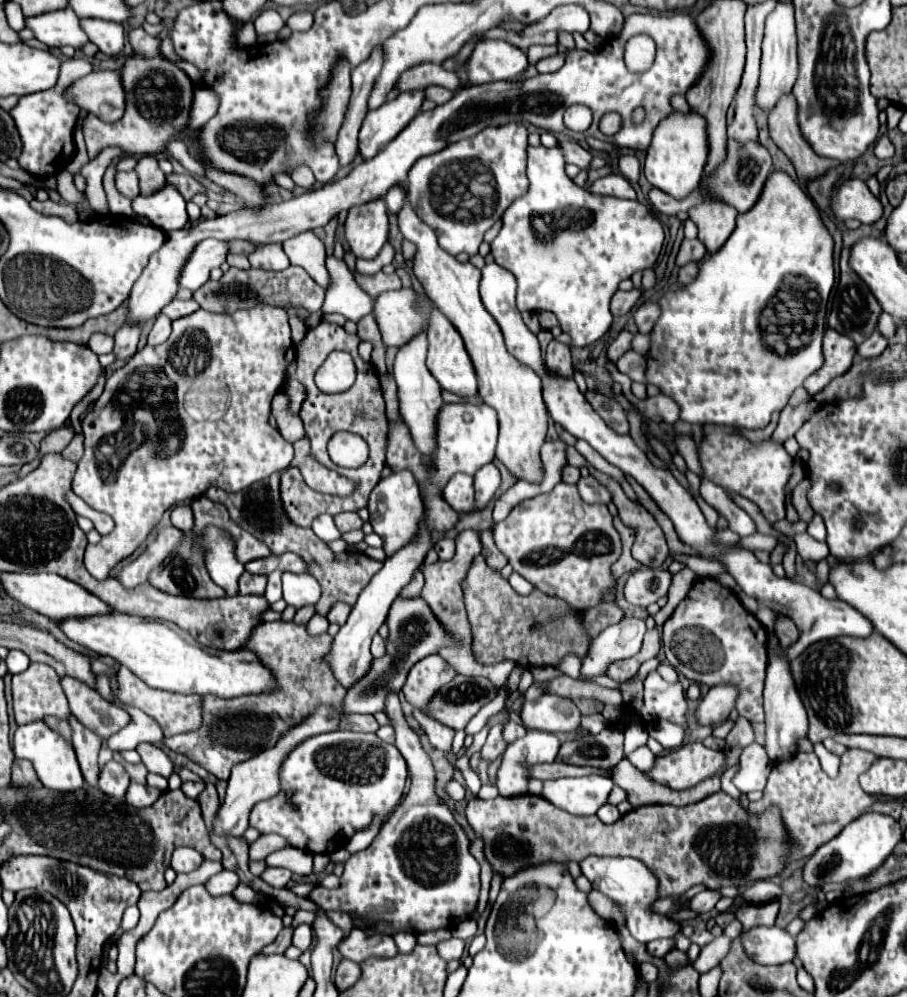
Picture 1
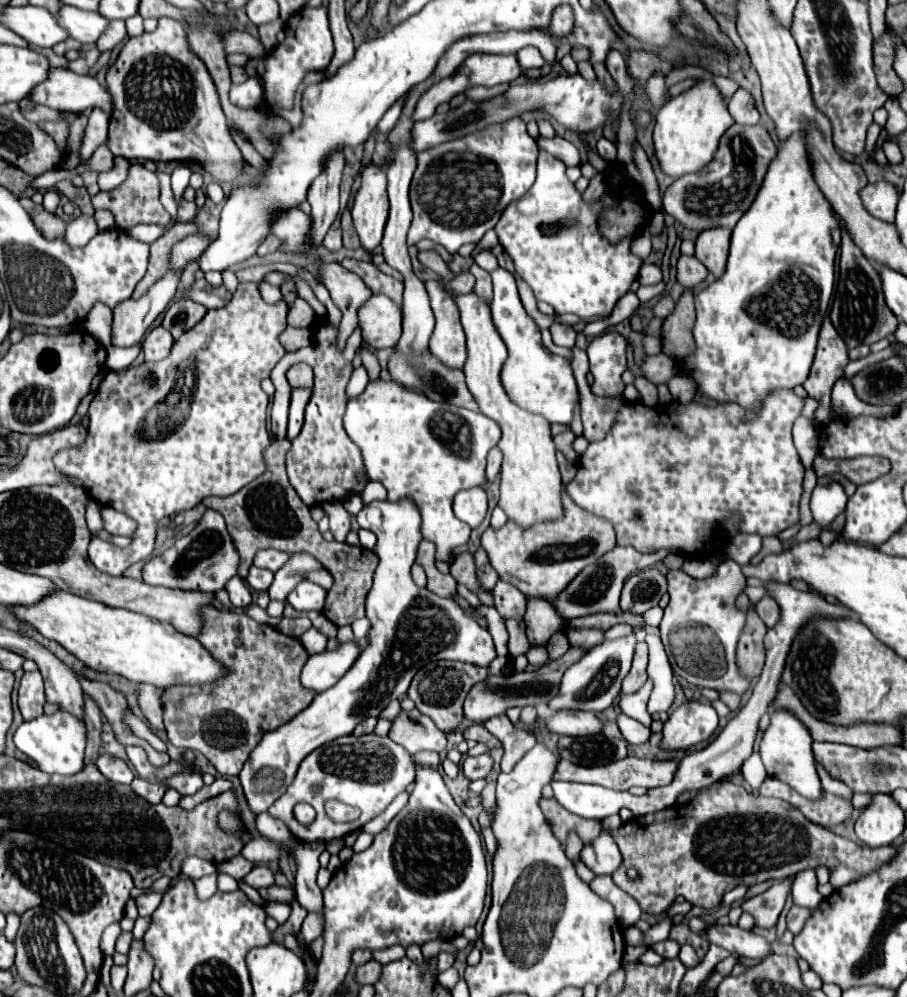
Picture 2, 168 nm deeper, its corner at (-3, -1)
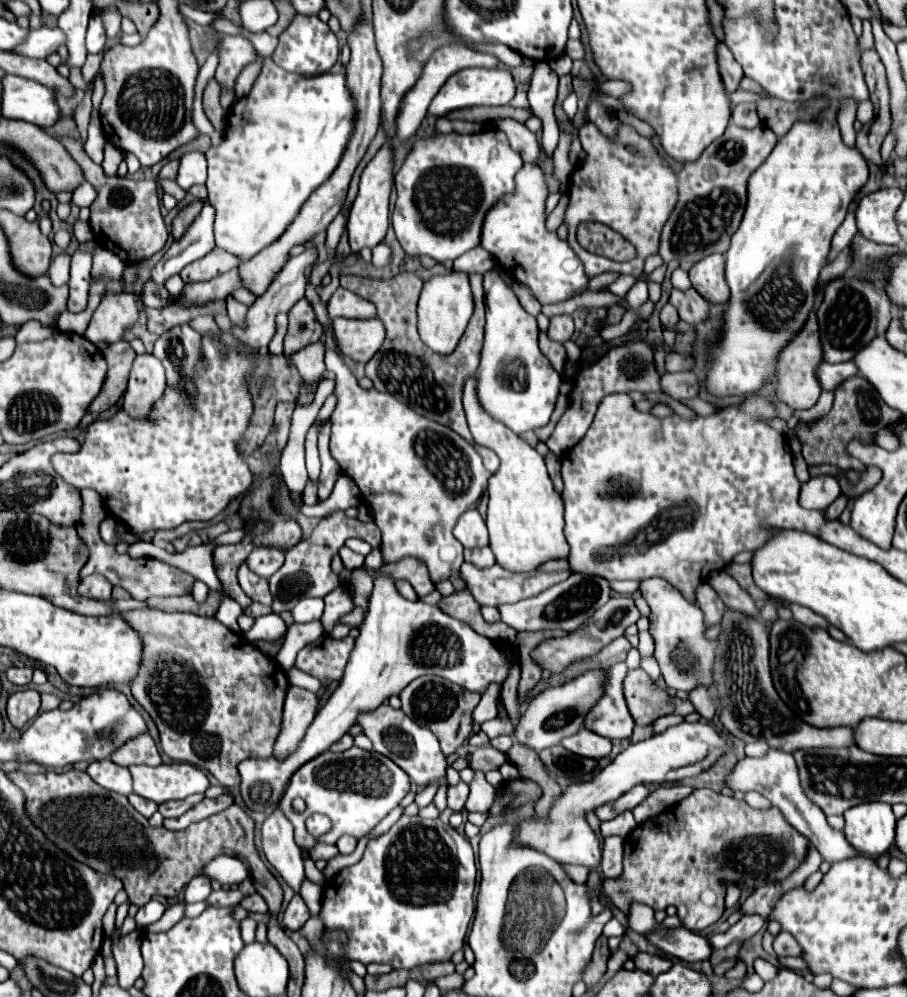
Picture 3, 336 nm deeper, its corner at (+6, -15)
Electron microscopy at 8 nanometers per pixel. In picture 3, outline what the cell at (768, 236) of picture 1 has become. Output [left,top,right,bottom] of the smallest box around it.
[707,122,869,396]

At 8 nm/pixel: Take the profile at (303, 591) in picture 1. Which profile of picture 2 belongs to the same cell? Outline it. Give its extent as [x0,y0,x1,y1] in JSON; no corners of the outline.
[288,582,326,612]

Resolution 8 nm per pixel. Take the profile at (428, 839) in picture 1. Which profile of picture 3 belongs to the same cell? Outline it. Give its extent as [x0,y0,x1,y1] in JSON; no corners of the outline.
[321,816,477,970]

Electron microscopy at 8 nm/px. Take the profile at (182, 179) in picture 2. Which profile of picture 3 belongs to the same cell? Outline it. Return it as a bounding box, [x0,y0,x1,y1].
[177,152,207,190]

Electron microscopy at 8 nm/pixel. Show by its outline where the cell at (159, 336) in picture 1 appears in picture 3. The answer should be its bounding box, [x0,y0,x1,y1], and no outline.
[123,354,165,420]

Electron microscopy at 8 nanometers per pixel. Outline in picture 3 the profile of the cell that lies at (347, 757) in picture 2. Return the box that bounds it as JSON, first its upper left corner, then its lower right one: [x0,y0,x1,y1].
[279,746,411,848]

